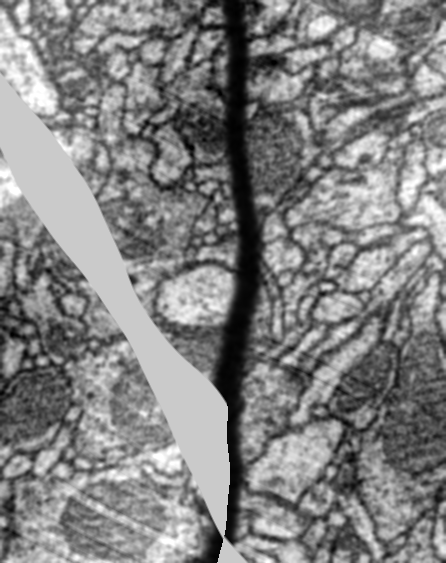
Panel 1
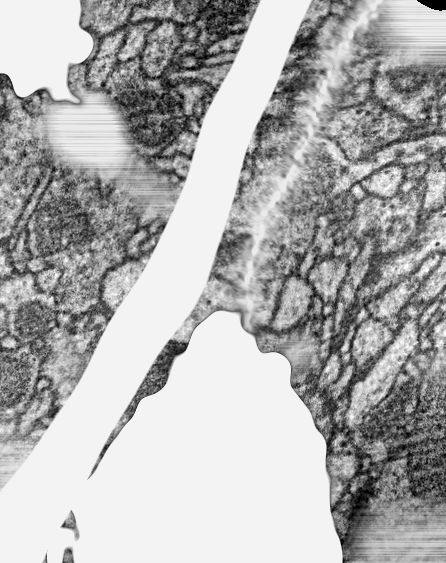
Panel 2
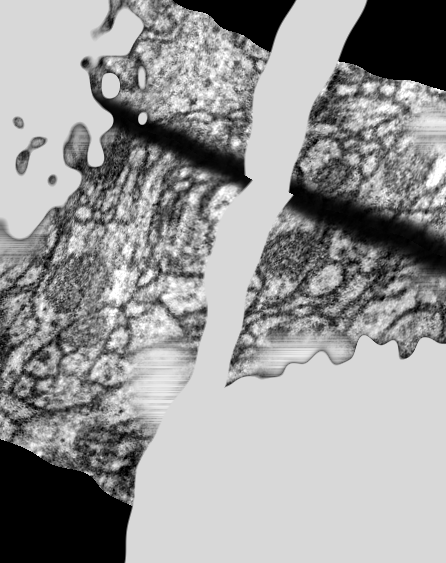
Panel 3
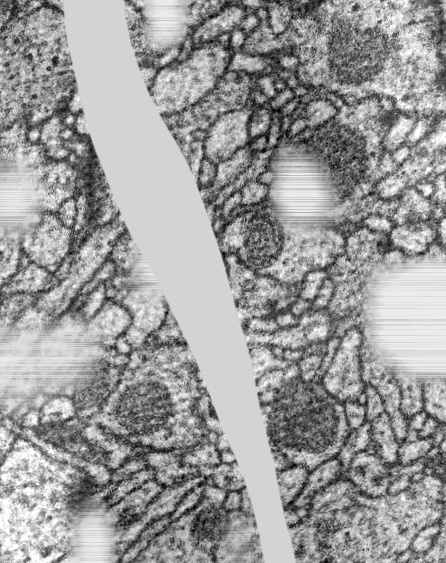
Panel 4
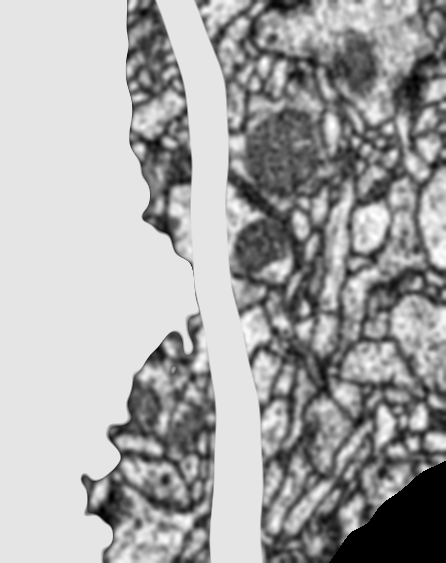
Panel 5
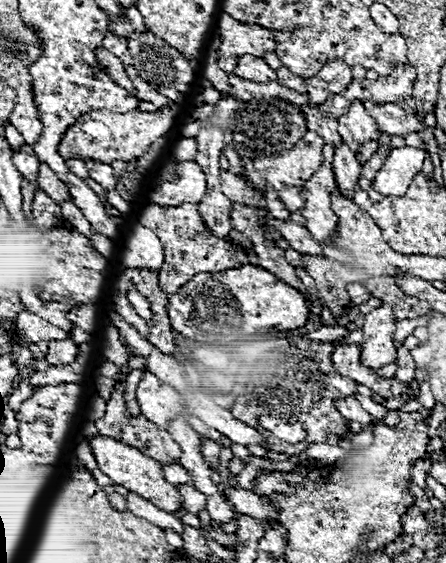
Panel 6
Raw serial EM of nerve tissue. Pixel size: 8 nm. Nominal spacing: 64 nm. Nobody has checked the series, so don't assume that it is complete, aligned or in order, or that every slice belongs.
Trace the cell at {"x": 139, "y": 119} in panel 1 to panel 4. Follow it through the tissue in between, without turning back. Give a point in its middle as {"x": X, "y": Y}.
{"x": 375, "y": 406}

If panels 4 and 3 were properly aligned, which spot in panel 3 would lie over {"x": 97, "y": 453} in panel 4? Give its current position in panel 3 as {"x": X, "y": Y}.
{"x": 18, "y": 315}

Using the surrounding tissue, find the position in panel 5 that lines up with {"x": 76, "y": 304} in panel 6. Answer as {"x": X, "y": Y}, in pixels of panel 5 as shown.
{"x": 349, "y": 408}

